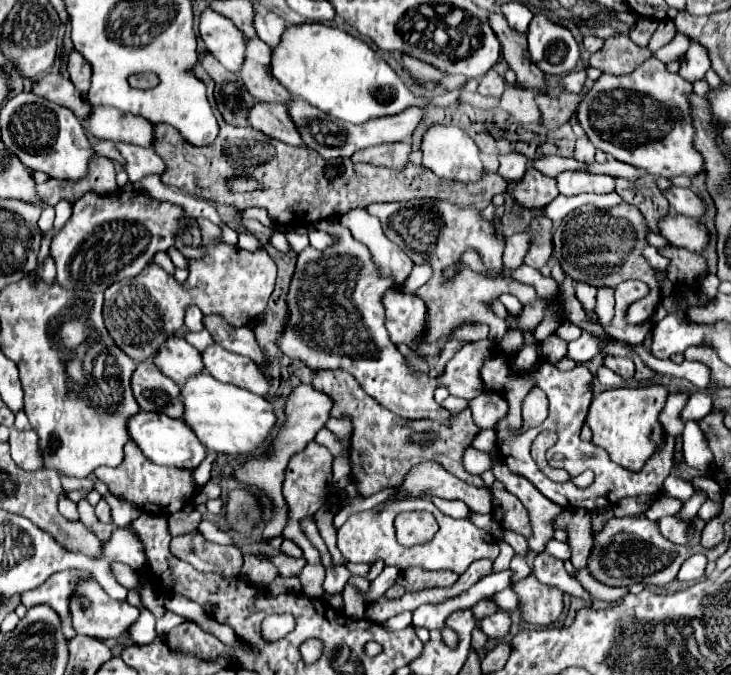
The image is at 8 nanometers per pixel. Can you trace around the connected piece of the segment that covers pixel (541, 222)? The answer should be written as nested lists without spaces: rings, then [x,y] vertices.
[[[542,215],[532,219],[528,226],[528,230],[532,233],[532,243],[524,263],[532,265],[536,269],[546,265],[553,252],[552,226],[552,221]]]

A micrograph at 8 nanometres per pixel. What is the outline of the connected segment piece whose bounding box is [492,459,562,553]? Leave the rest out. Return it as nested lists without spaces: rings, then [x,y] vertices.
[[[502,459],[496,461],[492,471],[494,471],[494,477],[506,485],[506,491],[516,495],[522,501],[522,505],[528,509],[532,529],[534,529],[534,535],[528,539],[528,545],[536,553],[542,553],[546,541],[552,539],[552,535],[554,535],[552,521],[556,515],[562,513],[562,507],[558,507],[550,499],[546,499],[540,491],[536,491],[536,487],[532,487],[532,483],[528,483],[528,479],[512,473]]]

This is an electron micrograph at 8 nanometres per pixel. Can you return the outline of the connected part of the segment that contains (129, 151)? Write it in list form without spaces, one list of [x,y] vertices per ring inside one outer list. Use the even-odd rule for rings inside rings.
[[[116,143],[120,153],[126,157],[126,173],[132,183],[148,177],[148,175],[162,175],[164,173],[164,161],[156,155],[154,149],[142,149],[136,145],[124,145]]]

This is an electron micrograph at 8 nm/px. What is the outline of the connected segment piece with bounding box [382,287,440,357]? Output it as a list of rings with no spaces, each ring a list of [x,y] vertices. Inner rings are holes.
[[[388,289],[382,297],[382,305],[386,309],[386,329],[394,343],[408,343],[412,351],[420,351],[426,355],[438,355],[440,343],[422,343],[420,331],[426,325],[426,305],[406,293],[404,289]]]

